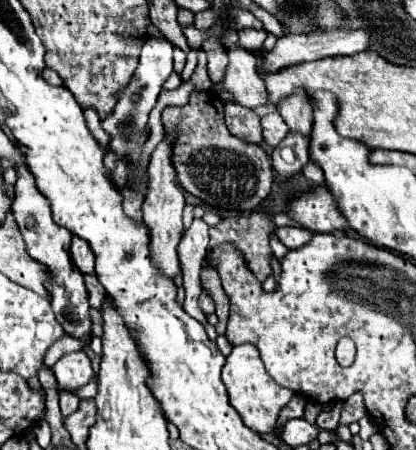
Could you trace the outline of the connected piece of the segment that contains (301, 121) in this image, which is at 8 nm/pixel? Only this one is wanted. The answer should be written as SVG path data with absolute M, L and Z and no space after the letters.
M295 92L291 94L285 102L281 102L277 106L279 114L283 116L285 124L289 126L291 132L303 134L303 136L311 136L313 130L313 108L307 100L307 96L303 92Z

